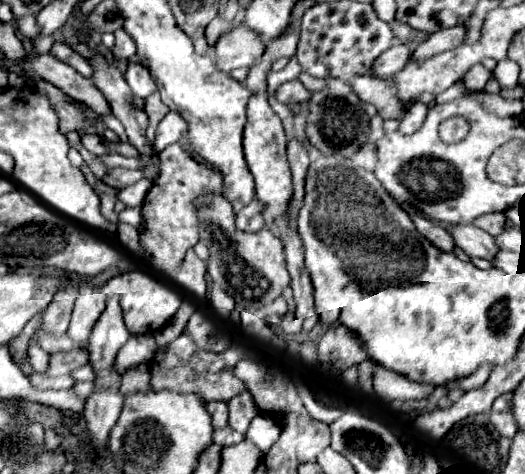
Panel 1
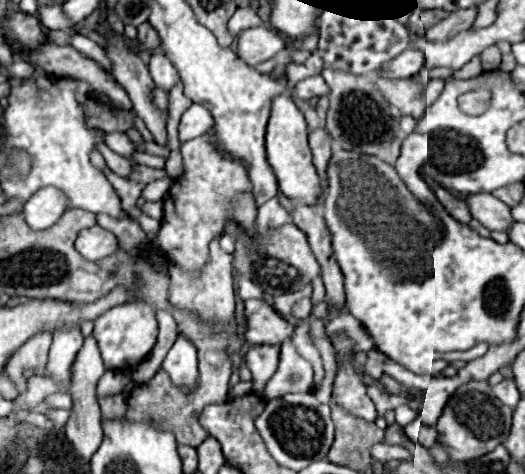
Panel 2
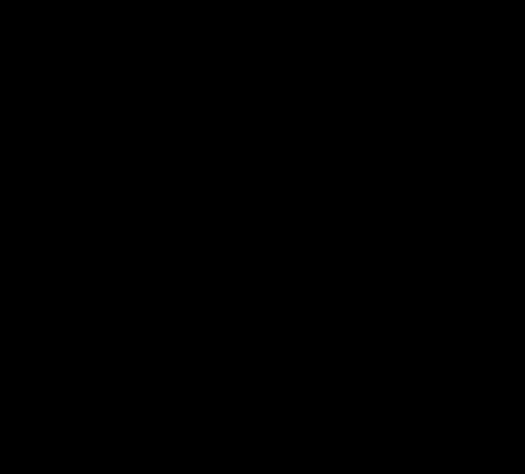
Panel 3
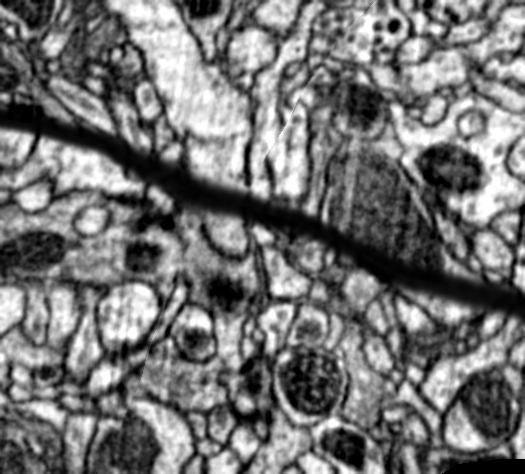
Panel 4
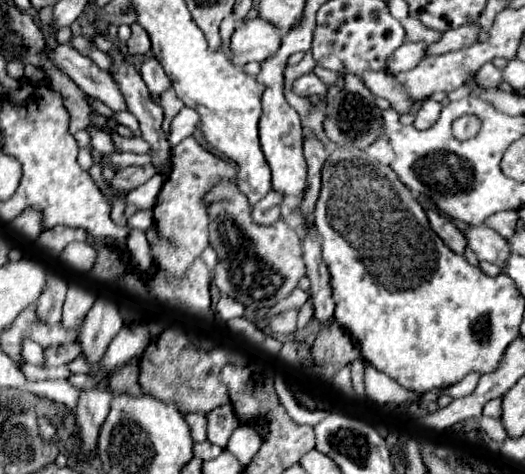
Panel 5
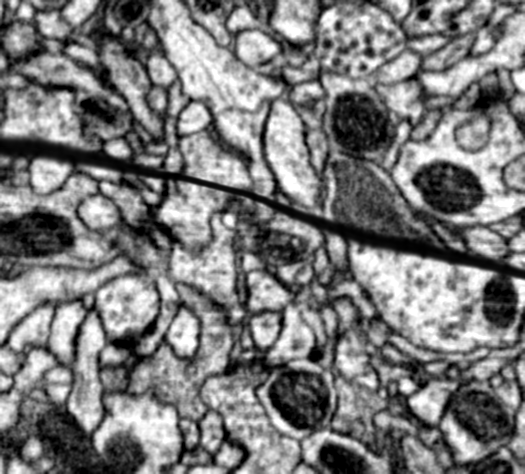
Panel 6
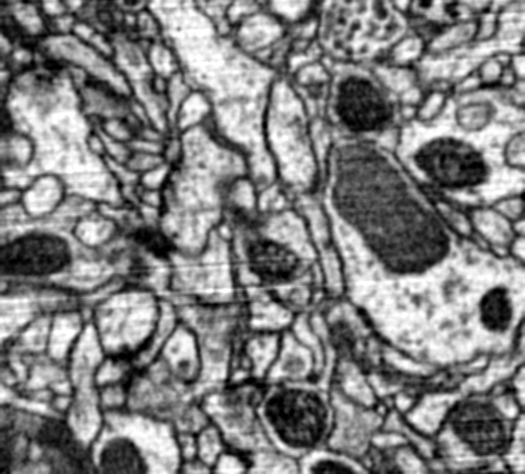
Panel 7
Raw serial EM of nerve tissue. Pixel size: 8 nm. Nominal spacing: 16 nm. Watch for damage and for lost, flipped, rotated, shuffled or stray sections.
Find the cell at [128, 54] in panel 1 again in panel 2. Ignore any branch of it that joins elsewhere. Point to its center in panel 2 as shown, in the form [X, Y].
[148, 40]

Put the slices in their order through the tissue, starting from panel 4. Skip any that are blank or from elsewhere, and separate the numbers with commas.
4, 5, 1, 7, 2, 6

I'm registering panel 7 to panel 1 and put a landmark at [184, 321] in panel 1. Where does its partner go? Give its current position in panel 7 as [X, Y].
[158, 345]

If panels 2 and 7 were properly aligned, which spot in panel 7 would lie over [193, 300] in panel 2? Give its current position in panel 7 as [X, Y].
[193, 287]

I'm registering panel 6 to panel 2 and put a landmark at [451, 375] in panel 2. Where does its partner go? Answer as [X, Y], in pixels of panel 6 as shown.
[453, 376]

